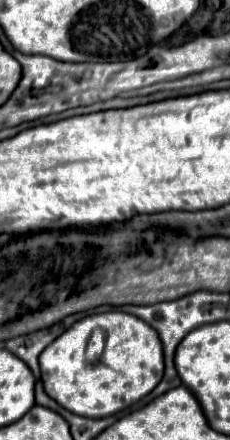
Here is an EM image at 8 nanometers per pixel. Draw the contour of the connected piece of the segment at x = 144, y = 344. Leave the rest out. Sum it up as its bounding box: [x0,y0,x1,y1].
[40,311,164,417]

